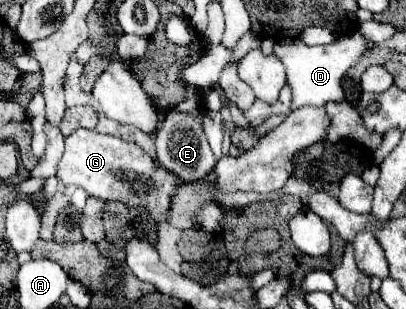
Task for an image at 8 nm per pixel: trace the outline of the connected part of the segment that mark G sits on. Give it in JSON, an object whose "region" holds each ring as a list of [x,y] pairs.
{"region":[[[80,128],[66,138],[66,150],[58,164],[58,180],[62,180],[66,186],[80,186],[96,198],[148,208],[156,222],[164,222],[162,210],[170,206],[170,196],[180,182],[172,172],[156,166],[152,158],[136,144],[124,144],[116,136],[98,134],[86,128]]]}

